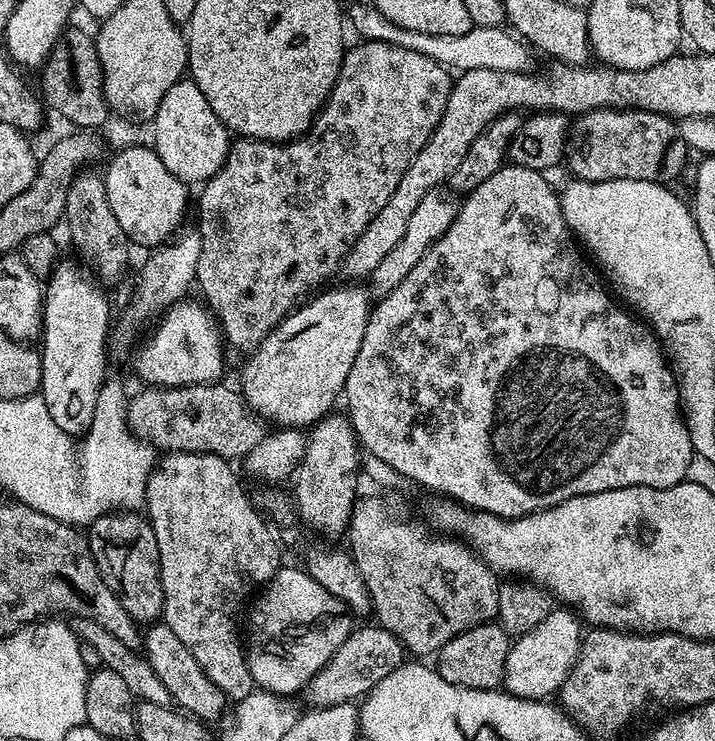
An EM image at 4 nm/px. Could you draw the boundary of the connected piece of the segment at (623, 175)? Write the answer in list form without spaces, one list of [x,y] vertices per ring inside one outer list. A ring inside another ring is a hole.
[[[599,108],[575,117],[570,128],[566,165],[578,180],[655,180],[670,182],[690,156],[677,121],[658,112]]]

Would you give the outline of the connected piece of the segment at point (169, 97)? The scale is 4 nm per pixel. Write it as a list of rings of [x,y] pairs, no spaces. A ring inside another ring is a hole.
[[[181,78],[174,86],[170,86],[170,90],[166,90],[166,98],[162,98],[162,106],[158,106],[154,127],[154,147],[158,158],[162,158],[162,166],[166,166],[170,174],[174,174],[185,184],[203,185],[214,174],[218,174],[218,170],[224,168],[230,147],[229,130],[220,121],[218,114],[210,110],[206,94],[198,90],[191,78]]]

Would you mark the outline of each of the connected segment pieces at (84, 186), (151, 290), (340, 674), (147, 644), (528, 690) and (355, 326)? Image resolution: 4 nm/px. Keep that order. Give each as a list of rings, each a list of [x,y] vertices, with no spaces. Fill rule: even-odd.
[[[85,170],[74,178],[66,194],[64,220],[66,225],[68,224],[69,234],[72,235],[73,246],[85,256],[83,259],[90,265],[93,273],[101,281],[118,279],[128,264],[130,241],[125,236],[122,226],[118,226],[114,210],[110,210],[103,175],[96,173],[95,176],[92,170]]]
[[[181,227],[171,240],[151,249],[145,255],[148,257],[140,268],[140,285],[136,288],[136,297],[124,312],[125,320],[120,325],[117,323],[114,328],[115,351],[116,348],[120,352],[130,351],[132,343],[136,340],[136,331],[139,330],[140,324],[153,319],[152,312],[163,313],[164,309],[169,308],[171,304],[185,299],[191,293],[188,291],[193,291],[198,270],[198,254],[202,254],[202,238],[199,227],[188,227]]]
[[[379,626],[357,627],[346,638],[346,642],[338,646],[330,662],[326,662],[326,666],[322,666],[322,670],[318,670],[318,674],[308,680],[308,685],[302,689],[302,697],[312,708],[359,701],[367,696],[371,688],[378,686],[382,678],[386,678],[398,665],[405,663],[405,660],[406,649],[398,637],[390,634],[390,630]]]
[[[156,622],[143,633],[142,636],[142,655],[148,664],[158,674],[158,682],[166,686],[170,694],[172,704],[177,709],[183,710],[187,715],[195,716],[201,722],[213,722],[224,712],[226,697],[210,678],[206,678],[206,670],[198,666],[198,658],[186,650],[186,645],[182,643],[182,638],[174,634],[170,625],[163,622]]]
[[[553,607],[552,612],[546,614],[546,618],[538,622],[538,626],[534,626],[534,630],[512,640],[512,649],[506,658],[503,691],[527,700],[555,697],[580,657],[581,641],[580,617],[567,607]]]
[[[364,286],[348,287],[352,288],[321,291],[316,294],[321,296],[313,295],[307,302],[301,303],[289,312],[288,317],[245,359],[248,361],[244,364],[242,395],[253,412],[269,421],[277,420],[280,423],[278,425],[284,428],[304,430],[335,409],[332,407],[336,400],[338,404],[341,399],[350,366],[354,366],[354,358],[358,358],[358,346],[362,346],[362,334],[366,334],[370,311],[369,289]]]

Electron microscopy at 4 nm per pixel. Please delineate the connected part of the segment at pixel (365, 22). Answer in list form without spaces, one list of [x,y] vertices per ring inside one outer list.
[[[371,3],[356,4],[346,12],[350,28],[357,32],[357,37],[366,40],[389,40],[391,44],[402,46],[406,50],[414,50],[426,54],[426,58],[434,58],[443,68],[453,73],[470,70],[502,70],[503,72],[528,72],[531,69],[533,49],[507,27],[478,28],[466,30],[466,34],[422,34],[418,30],[399,28],[384,15],[372,7]]]

